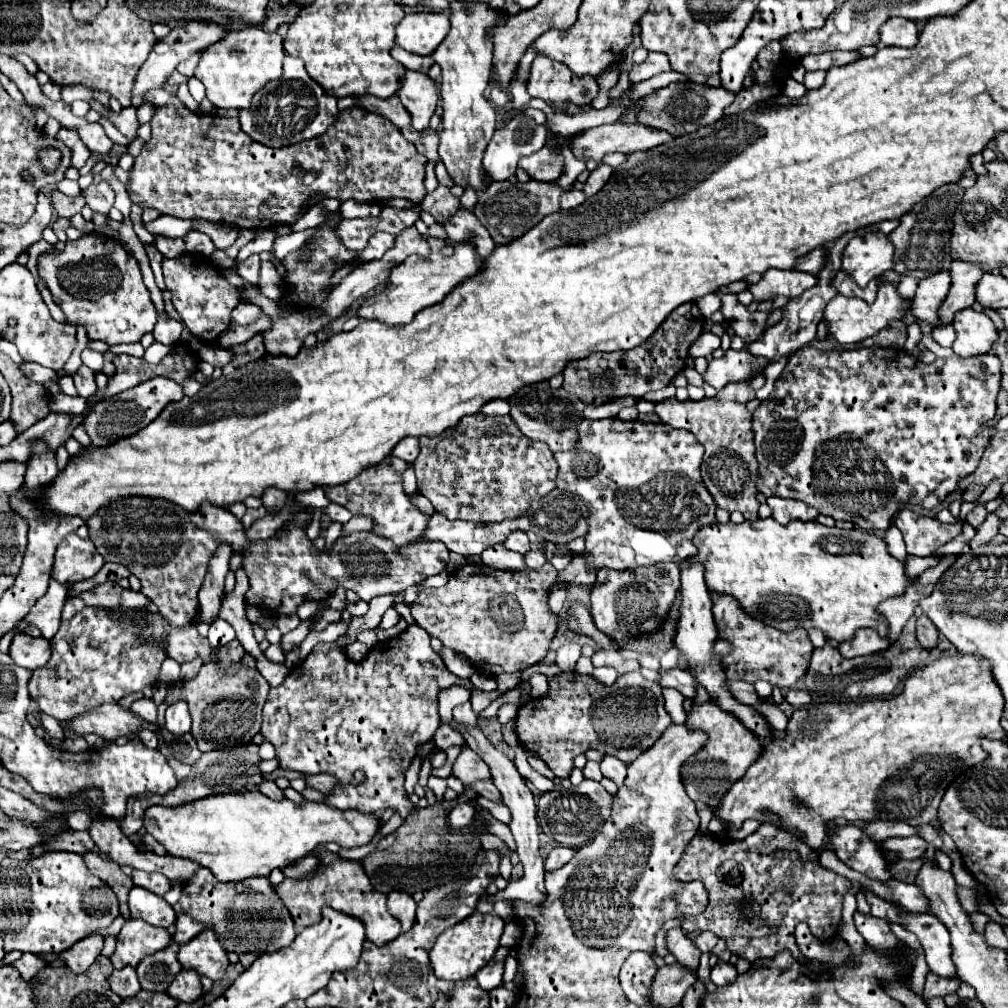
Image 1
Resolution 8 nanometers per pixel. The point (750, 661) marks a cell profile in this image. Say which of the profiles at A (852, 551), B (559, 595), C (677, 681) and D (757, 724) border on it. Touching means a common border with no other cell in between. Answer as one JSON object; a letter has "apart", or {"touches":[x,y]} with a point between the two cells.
{"A":{"touches":[754,617]},"B":"apart","C":"apart","D":{"touches":[713,615]}}

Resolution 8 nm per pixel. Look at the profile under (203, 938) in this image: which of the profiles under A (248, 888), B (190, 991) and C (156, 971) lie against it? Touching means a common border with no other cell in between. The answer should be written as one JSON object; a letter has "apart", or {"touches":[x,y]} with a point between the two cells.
{"A":{"touches":[214,935]},"B":{"touches":[193,970]},"C":{"touches":[178,959]}}

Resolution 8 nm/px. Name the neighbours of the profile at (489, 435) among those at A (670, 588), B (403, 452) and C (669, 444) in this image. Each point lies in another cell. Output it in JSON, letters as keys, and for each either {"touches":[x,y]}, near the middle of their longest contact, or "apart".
{"A":"apart","B":{"touches":[418,452]},"C":{"touches":[557,468]}}

